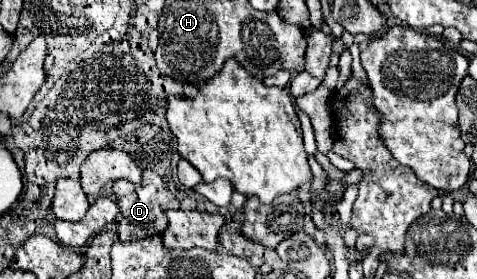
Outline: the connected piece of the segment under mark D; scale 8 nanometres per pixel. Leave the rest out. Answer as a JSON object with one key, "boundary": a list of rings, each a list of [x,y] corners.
{"boundary":[[[153,170],[143,171],[140,184],[117,180],[113,184],[113,192],[115,192],[117,204],[119,204],[119,218],[117,218],[119,240],[139,240],[139,238],[147,238],[153,234],[161,234],[167,226],[165,210],[179,208],[179,200],[169,192],[169,188],[161,180],[161,176]]]}

